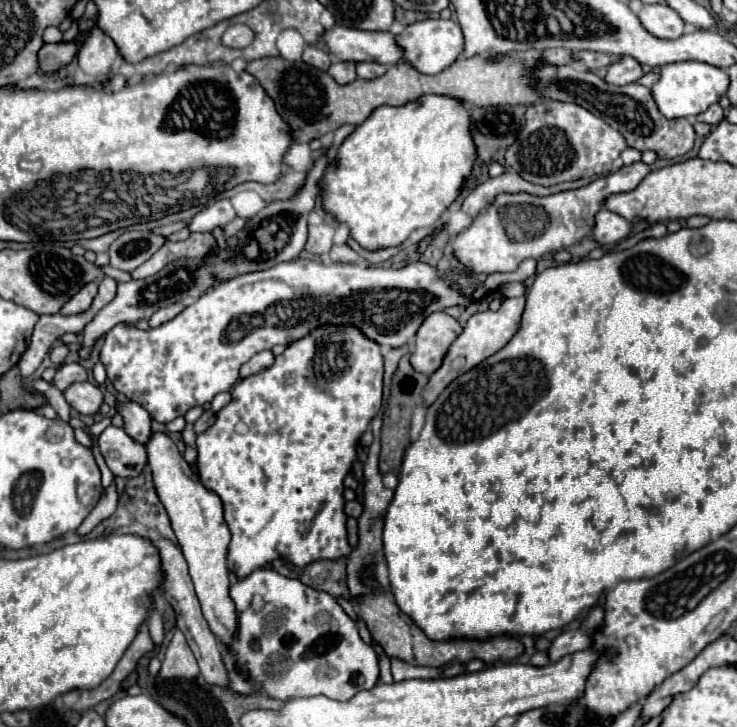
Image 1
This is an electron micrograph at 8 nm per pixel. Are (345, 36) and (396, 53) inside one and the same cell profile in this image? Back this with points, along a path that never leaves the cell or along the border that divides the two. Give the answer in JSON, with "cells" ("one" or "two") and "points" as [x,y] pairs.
{"cells":"one","points":[[371,46]]}

